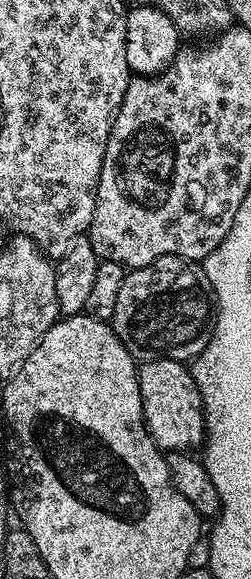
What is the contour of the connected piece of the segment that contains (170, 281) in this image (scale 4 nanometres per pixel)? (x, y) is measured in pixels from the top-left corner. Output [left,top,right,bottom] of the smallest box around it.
[110,257,215,363]

